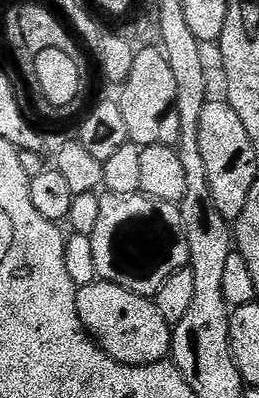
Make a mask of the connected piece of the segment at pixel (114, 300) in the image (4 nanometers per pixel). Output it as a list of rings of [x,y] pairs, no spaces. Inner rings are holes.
[[[96,279],[88,285],[78,286],[78,291],[77,311],[81,315],[81,323],[87,328],[91,338],[98,341],[110,357],[117,359],[123,365],[132,367],[154,367],[157,362],[168,360],[173,329],[163,318],[161,311],[157,311],[152,298],[142,297],[117,283],[102,279]]]

